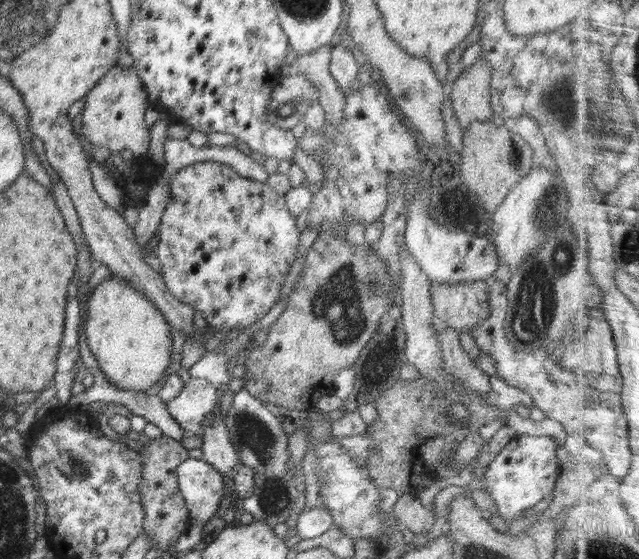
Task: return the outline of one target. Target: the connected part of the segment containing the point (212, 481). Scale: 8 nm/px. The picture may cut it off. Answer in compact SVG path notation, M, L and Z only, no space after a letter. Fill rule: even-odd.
M187 457L176 470L178 487L190 512L190 523L201 522L203 526L214 516L224 495L225 487L229 485L229 477L221 474L207 461Z

